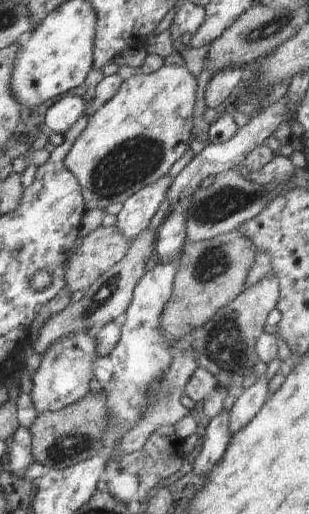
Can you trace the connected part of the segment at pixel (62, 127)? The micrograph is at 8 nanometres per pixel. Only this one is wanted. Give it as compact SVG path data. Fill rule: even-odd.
M68 95L61 97L44 114L48 133L56 131L56 133L63 134L80 119L80 116L85 113L86 109L87 105L80 96Z

